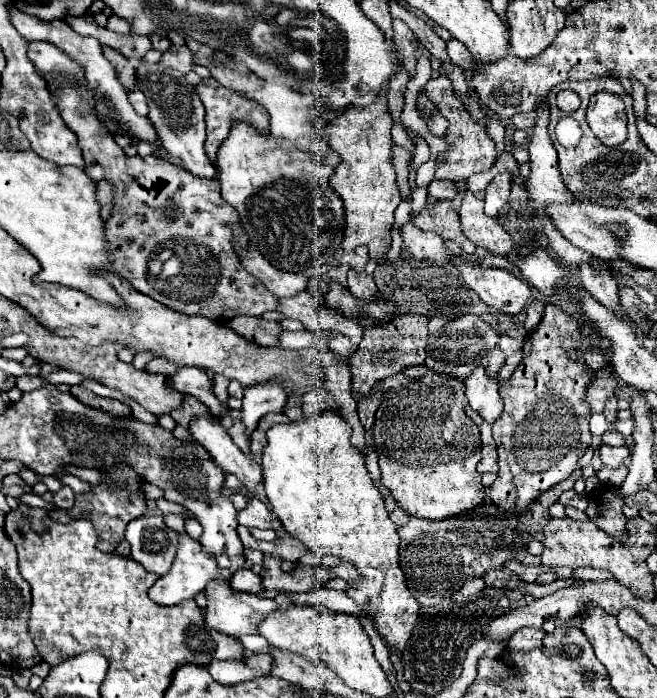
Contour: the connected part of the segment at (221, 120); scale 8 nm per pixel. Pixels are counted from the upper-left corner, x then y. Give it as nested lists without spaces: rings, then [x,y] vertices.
[[[205,78],[205,80],[201,80],[197,86],[195,86],[195,90],[197,90],[197,94],[199,94],[199,98],[201,98],[201,102],[203,102],[203,106],[205,106],[205,122],[207,122],[207,140],[205,140],[205,152],[207,152],[207,156],[209,156],[209,160],[215,164],[215,154],[217,154],[217,148],[219,148],[219,144],[227,138],[227,134],[229,134],[229,128],[235,124],[235,122],[247,122],[249,126],[253,126],[259,134],[269,134],[269,114],[267,114],[267,110],[261,106],[261,104],[257,104],[255,100],[251,100],[251,98],[247,98],[247,96],[243,96],[243,94],[239,94],[239,92],[235,92],[235,90],[231,90],[231,88],[225,88],[225,86],[221,86],[215,78]]]

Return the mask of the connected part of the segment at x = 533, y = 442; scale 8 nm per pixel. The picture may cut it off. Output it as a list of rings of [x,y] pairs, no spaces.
[[[545,306],[541,324],[525,338],[523,360],[507,382],[501,382],[503,414],[493,424],[493,438],[499,454],[497,480],[489,490],[491,502],[505,516],[523,516],[529,504],[557,482],[569,478],[577,468],[577,460],[591,444],[589,404],[585,388],[591,382],[591,370],[583,364],[581,352],[577,360],[569,360],[563,352],[563,340],[571,338],[579,344],[577,322],[563,314],[557,306]]]

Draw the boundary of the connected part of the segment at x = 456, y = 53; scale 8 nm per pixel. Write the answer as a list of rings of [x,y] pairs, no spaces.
[[[449,40],[447,42],[447,54],[453,64],[457,64],[463,70],[475,70],[475,58],[467,54],[467,48],[459,40]]]

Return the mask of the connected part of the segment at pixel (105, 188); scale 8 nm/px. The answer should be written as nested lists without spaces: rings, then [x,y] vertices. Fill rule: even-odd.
[[[95,182],[97,184],[97,202],[101,204],[101,218],[107,220],[109,214],[111,214],[111,208],[113,208],[113,188],[109,182]]]

